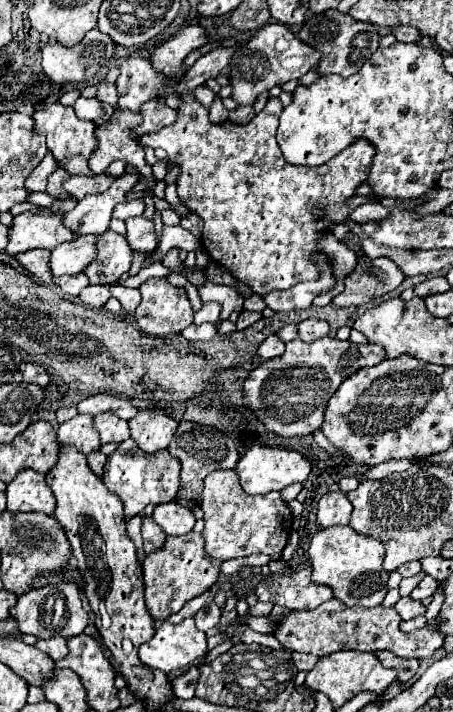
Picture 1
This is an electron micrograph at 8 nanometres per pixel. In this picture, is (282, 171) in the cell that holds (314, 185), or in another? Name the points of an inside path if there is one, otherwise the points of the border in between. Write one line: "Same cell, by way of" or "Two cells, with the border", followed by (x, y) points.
Same cell, by way of (300, 178)

